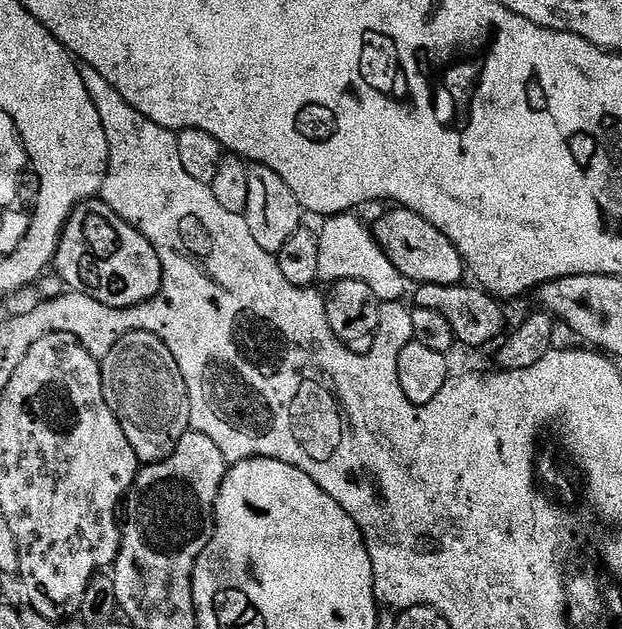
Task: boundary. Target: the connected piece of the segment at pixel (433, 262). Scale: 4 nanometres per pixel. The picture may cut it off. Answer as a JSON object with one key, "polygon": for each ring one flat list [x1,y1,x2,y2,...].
{"polygon":[[394,207,391,210,391,213,384,214,375,225,372,225,372,232,374,238,378,240,378,246,384,251,384,255,388,255,388,259,392,259,392,267,396,267,396,271,400,271,400,275,404,275,415,286,463,284,465,277,462,276,467,276,468,270,466,262,463,261,458,248,452,243,452,239,448,239,448,235,436,231,436,227,432,227,432,223,428,223,428,219,416,215,416,211,401,207]]}

